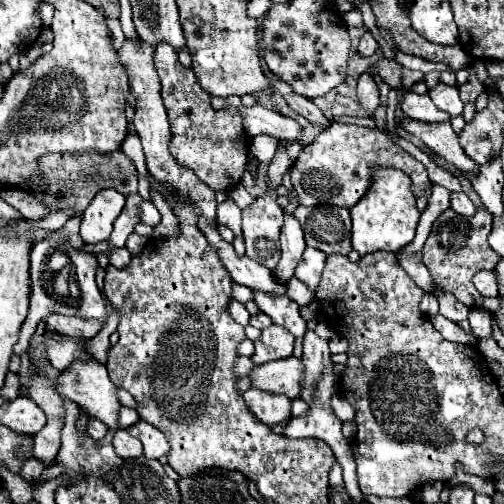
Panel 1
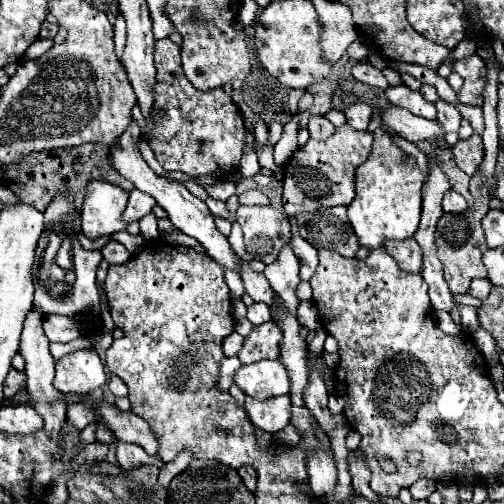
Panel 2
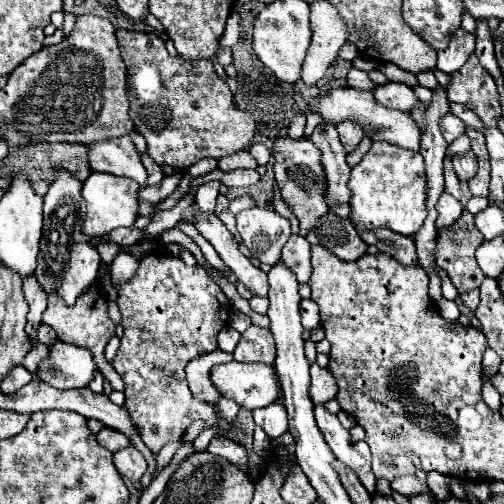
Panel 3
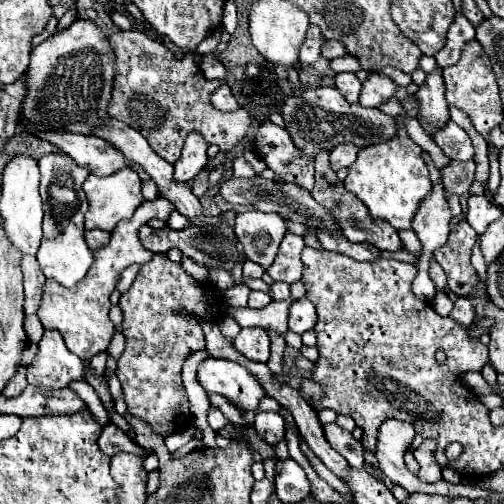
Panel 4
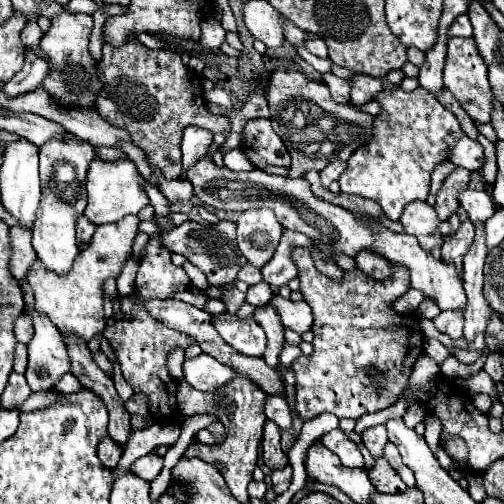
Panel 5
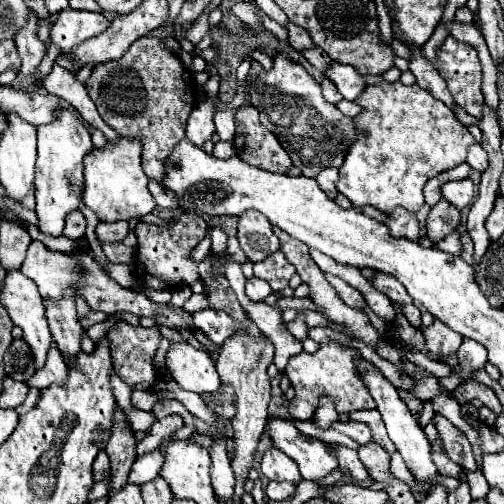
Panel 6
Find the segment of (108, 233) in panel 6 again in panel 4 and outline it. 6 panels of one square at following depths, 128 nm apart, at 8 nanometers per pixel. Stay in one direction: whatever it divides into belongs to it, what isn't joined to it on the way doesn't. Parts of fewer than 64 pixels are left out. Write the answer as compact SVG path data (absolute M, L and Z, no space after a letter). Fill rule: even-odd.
M158 198L154 202L146 200L134 212L132 218L116 224L116 228L110 232L112 240L108 244L104 244L104 248L94 250L92 268L88 270L88 276L84 276L84 280L80 280L80 284L76 284L76 288L64 288L64 286L56 284L54 280L44 282L38 318L40 318L44 328L58 330L68 348L72 348L72 344L74 344L74 348L70 350L72 354L80 356L82 360L90 360L92 356L96 356L98 352L104 352L108 348L112 334L114 334L114 324L108 318L110 292L116 288L116 282L118 282L118 278L120 278L120 274L126 266L146 264L154 256L152 252L148 252L140 244L138 230L140 230L140 226L144 226L152 218L168 218L172 210L174 210L174 206L166 198ZM78 322L80 322L80 330L78 330ZM76 344L78 344L78 348L76 348Z

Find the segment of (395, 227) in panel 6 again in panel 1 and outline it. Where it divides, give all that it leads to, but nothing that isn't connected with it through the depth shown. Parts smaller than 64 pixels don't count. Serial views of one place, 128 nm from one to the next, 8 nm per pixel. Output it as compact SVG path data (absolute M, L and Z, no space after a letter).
M452 192L450 194L450 208L462 216L472 216L476 212L474 204L470 202L470 198L464 192Z

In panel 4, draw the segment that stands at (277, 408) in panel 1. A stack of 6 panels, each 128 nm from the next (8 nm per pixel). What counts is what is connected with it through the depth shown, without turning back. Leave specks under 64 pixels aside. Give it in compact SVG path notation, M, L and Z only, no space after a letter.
M256 412L254 428L264 442L274 446L284 438L286 424L284 424L284 418L278 412Z

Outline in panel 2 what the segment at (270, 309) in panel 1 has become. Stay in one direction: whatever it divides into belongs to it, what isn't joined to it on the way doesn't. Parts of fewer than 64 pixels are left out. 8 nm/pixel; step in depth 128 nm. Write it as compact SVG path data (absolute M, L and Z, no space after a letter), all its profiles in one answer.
M240 268L240 278L244 282L246 292L252 296L254 302L266 302L268 306L272 304L274 294L264 272L252 272L252 268Z

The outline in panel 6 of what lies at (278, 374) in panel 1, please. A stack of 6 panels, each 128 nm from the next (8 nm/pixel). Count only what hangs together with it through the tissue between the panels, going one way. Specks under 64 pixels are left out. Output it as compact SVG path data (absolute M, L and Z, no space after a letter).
M188 342L170 344L166 352L166 368L180 388L204 394L220 388L220 376L216 372L212 356L206 350L196 350Z

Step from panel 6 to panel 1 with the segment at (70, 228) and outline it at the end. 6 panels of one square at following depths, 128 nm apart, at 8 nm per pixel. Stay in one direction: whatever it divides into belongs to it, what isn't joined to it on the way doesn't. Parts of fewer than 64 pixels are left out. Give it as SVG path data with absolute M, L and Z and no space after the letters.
M114 248L114 250L110 250L108 258L110 258L110 264L112 264L112 266L124 268L124 266L128 266L128 260L130 260L132 256L130 256L130 252L128 252L126 248Z

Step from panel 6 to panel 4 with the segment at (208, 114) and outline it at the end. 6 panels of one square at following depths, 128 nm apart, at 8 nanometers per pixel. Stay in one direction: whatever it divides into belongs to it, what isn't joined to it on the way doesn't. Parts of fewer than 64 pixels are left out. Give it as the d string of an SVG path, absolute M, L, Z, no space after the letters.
M190 132L186 136L182 156L174 164L174 180L190 182L206 166L206 162L208 162L206 150L208 150L208 142L198 132Z

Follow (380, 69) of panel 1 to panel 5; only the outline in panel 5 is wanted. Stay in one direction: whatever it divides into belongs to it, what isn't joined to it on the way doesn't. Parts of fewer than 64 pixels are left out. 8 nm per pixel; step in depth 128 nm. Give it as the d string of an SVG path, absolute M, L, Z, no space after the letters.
M324 74L324 84L330 88L330 96L332 100L336 102L342 102L342 104L348 104L350 102L350 82L344 80L344 78L338 78L334 74Z

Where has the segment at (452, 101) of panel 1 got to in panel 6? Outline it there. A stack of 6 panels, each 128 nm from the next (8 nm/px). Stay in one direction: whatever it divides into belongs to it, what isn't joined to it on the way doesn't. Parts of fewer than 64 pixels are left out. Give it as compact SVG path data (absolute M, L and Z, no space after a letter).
M474 143L468 148L468 158L466 162L478 170L478 172L484 172L488 168L488 155L486 151L478 143Z

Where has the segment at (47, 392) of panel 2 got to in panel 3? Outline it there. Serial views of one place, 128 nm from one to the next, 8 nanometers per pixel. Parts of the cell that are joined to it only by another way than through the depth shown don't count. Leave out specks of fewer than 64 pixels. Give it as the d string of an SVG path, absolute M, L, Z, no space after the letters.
M28 276L28 280L24 280L24 296L28 300L30 312L28 312L28 322L26 322L26 334L30 336L30 340L36 344L36 328L42 322L42 312L46 310L46 292L40 288L36 276Z

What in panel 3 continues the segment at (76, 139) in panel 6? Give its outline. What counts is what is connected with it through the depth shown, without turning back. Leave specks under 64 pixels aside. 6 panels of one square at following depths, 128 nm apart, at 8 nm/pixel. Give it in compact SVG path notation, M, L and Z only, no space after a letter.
M58 168L56 176L44 196L44 230L36 266L36 278L44 292L58 292L66 304L74 304L76 298L96 280L100 268L100 254L90 244L90 236L84 236L82 222L86 204L80 194L82 182L70 172Z

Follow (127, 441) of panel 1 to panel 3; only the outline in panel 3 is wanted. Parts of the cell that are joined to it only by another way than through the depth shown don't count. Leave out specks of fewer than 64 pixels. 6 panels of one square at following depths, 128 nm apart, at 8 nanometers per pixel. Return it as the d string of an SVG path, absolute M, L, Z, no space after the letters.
M126 446L126 448L118 450L114 454L114 466L124 478L128 478L132 482L140 480L148 468L144 456L134 446Z

